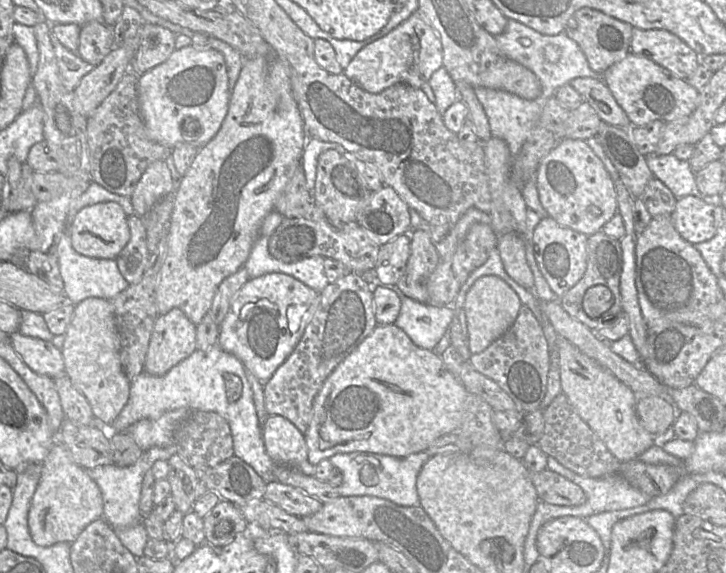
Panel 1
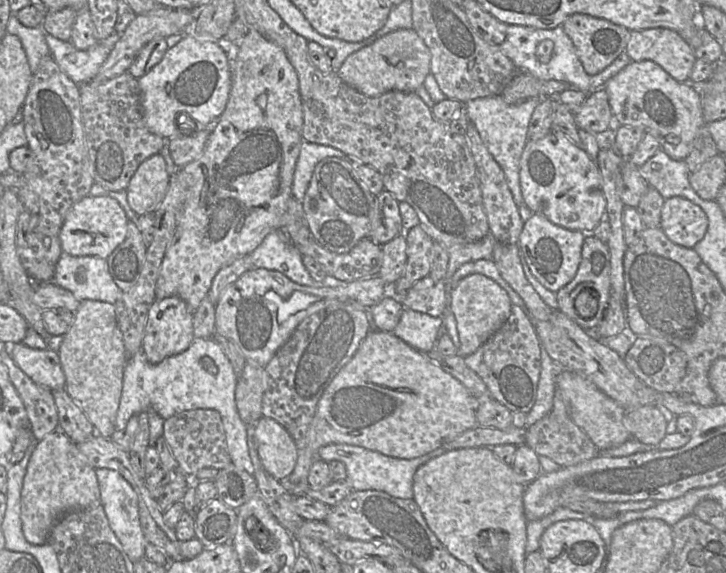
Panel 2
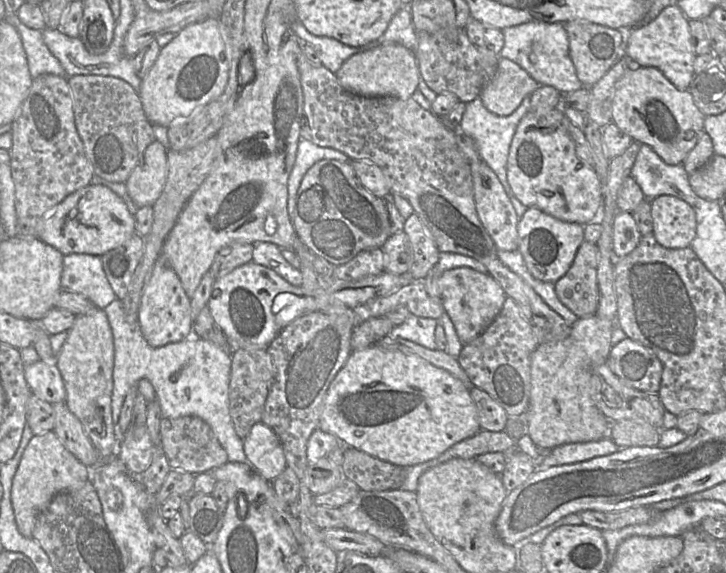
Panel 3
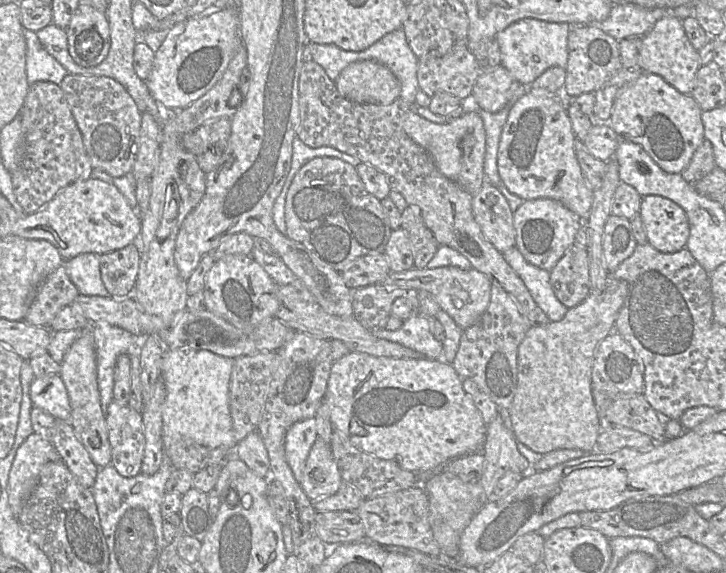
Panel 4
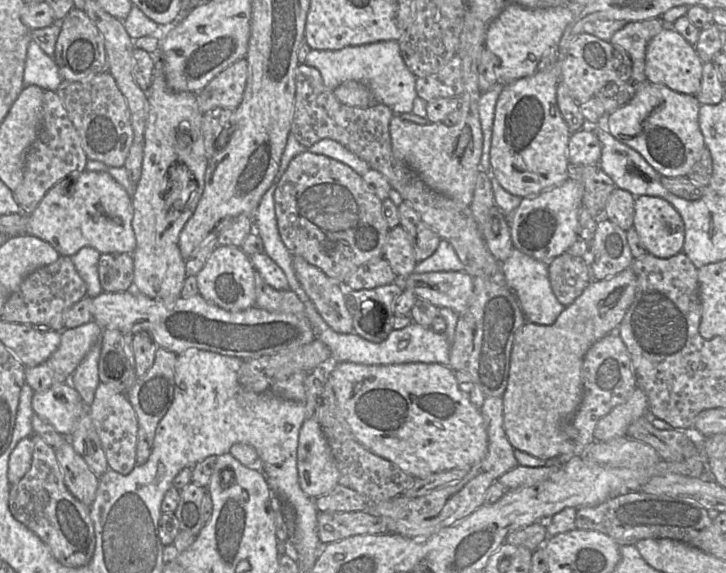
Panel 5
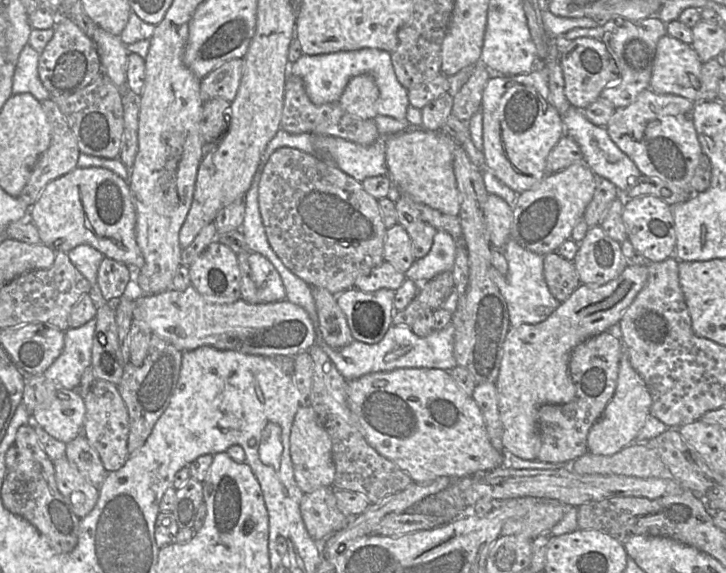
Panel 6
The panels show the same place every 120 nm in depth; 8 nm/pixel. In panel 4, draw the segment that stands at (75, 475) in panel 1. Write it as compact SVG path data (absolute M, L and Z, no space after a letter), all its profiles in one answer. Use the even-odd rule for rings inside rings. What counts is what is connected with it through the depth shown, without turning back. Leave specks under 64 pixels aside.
M36 432L29 435L18 448L8 480L8 500L18 518L22 506L36 484L42 468L61 457L53 443Z

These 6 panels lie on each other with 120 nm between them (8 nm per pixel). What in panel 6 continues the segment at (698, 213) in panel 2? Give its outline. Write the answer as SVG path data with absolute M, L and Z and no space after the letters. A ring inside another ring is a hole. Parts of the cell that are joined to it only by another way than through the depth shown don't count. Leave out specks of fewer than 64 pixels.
M651 195L626 199L622 219L627 230L627 239L648 262L660 262L674 257L676 232L672 206Z

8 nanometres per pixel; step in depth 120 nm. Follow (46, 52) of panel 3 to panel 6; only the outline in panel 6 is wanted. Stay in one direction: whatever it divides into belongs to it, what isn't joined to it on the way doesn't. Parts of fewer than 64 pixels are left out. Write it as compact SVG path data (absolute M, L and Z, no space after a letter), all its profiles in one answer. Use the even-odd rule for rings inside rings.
M28 43L22 49L13 75L12 94L30 93L43 102L50 94L38 74L40 54Z

